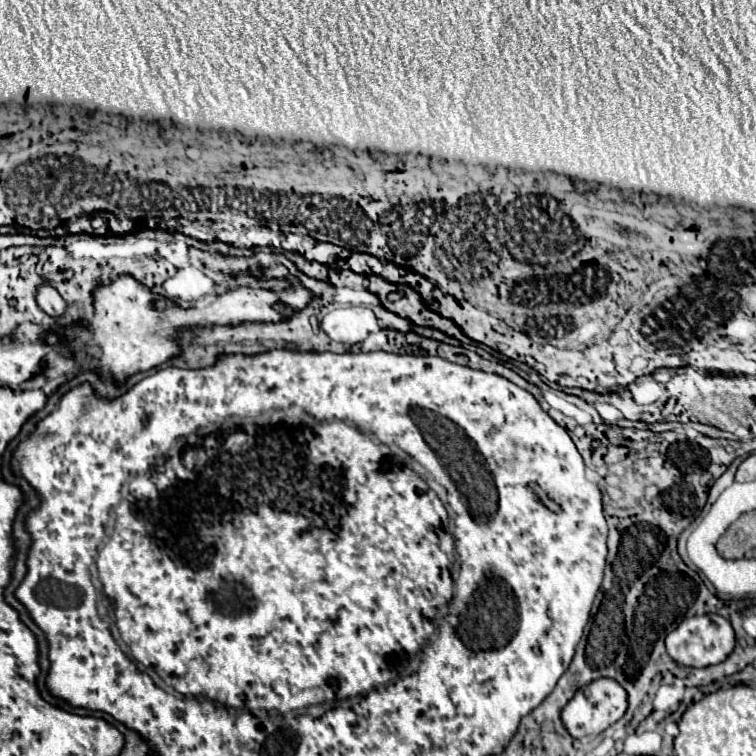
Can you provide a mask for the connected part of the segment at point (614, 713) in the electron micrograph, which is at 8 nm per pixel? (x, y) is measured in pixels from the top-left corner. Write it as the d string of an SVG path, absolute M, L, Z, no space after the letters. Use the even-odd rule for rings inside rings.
M599 677L575 693L575 697L563 707L561 721L571 737L583 739L589 735L599 735L609 725L619 721L625 711L627 711L627 691L615 679Z

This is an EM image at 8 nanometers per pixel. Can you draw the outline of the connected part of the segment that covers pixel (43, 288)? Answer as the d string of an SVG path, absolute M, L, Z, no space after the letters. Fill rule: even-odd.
M47 281L37 287L37 295L35 295L35 297L37 297L39 307L41 307L45 313L49 313L49 315L61 315L61 313L63 313L63 307L67 307L67 305L63 303L61 295L57 293L57 289L51 287Z

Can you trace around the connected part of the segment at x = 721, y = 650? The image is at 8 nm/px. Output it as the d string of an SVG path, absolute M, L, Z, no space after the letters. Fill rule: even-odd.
M707 613L707 615L695 615L689 619L683 619L679 623L679 627L675 627L667 639L667 653L671 655L673 661L677 661L679 665L685 667L707 667L707 665L715 665L721 663L735 647L735 633L733 627L727 619L723 619L717 613Z

